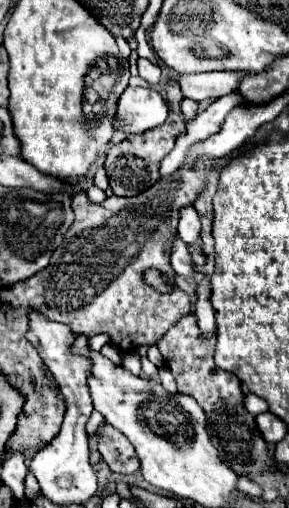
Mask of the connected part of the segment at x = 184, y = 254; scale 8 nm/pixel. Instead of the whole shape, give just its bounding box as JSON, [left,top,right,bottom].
[170,238,196,276]

